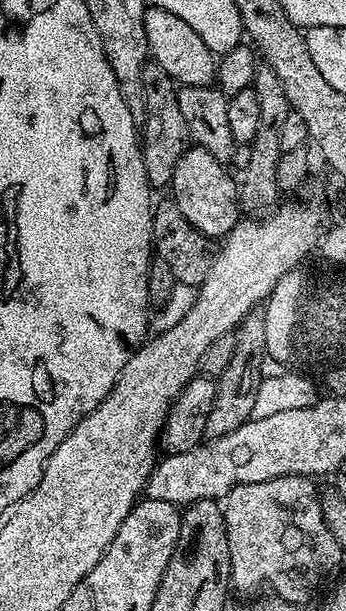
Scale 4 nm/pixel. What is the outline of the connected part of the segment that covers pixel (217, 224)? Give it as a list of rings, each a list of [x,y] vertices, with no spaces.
[[[191,145],[180,156],[174,169],[174,175],[169,189],[174,190],[172,200],[184,212],[184,220],[192,224],[192,228],[199,230],[205,238],[221,240],[227,232],[240,221],[240,207],[238,205],[238,182],[226,171],[227,167],[212,152],[202,146]]]

